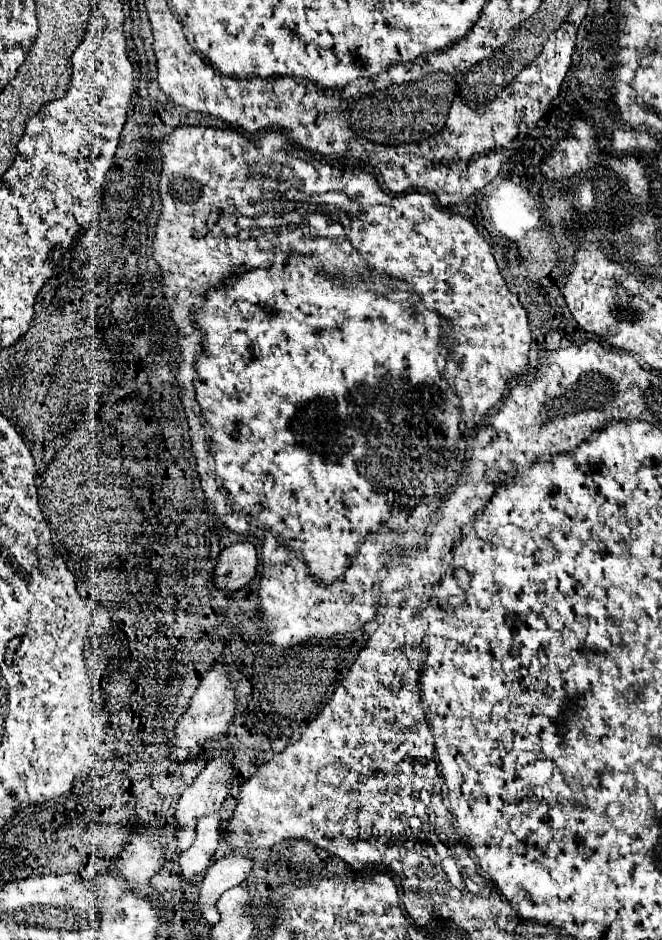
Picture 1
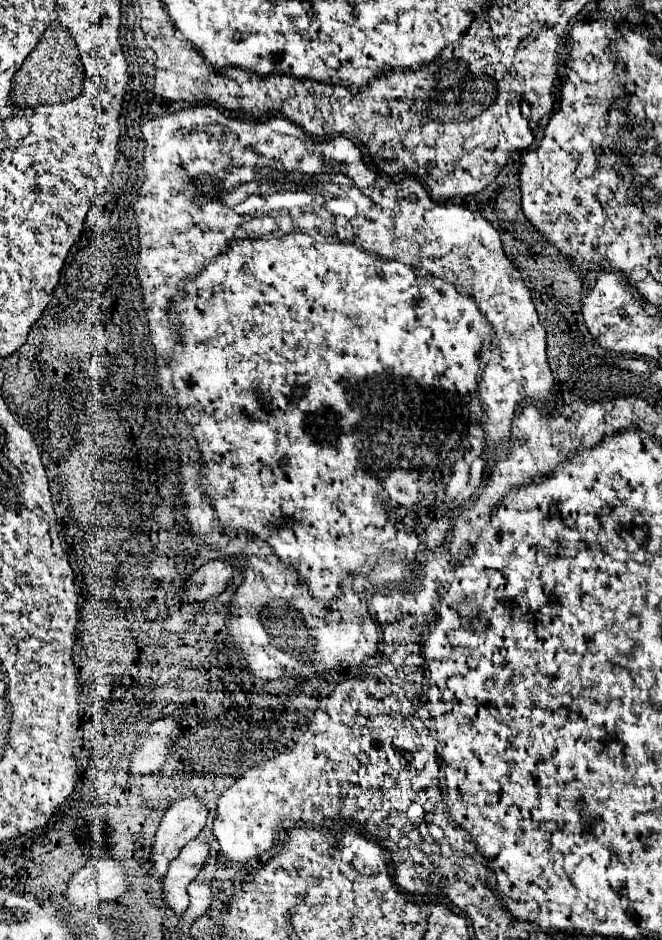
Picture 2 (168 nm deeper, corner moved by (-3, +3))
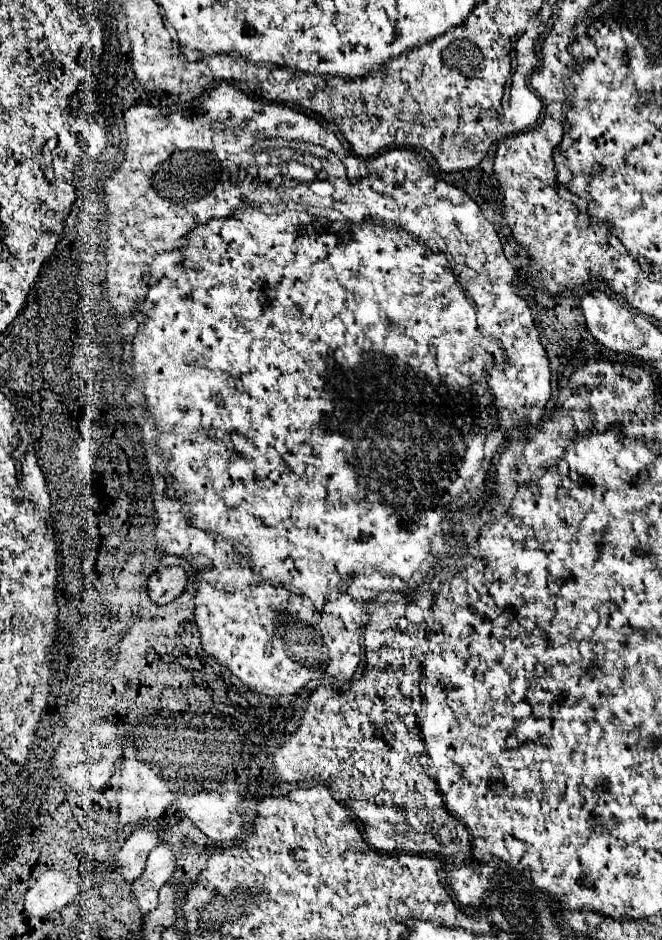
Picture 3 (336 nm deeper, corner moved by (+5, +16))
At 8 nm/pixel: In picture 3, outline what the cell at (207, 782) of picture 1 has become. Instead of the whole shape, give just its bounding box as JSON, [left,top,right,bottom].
[116,826,160,882]

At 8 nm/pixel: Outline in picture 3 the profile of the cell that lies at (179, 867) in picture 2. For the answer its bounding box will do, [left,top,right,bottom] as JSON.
[132,844,176,914]

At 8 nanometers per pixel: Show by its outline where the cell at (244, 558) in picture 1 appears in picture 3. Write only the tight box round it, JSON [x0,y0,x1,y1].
[148,566,190,604]

